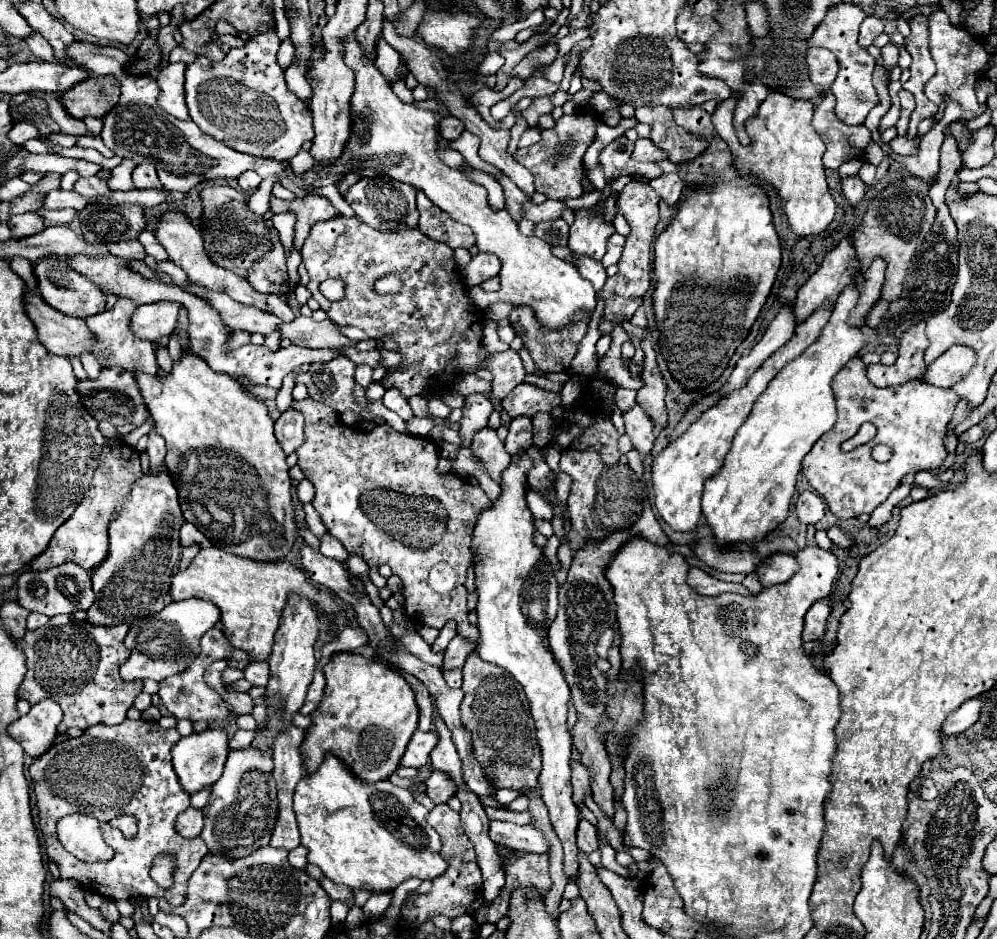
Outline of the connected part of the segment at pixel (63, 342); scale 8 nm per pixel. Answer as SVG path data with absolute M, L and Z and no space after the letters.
M38 291L26 293L26 309L36 323L40 341L50 353L62 357L82 357L84 353L94 355L98 339L88 329L84 319L64 315L50 307Z

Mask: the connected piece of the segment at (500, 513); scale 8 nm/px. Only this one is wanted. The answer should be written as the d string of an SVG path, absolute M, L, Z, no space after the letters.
M522 449L516 459L502 471L500 481L500 495L492 501L492 505L478 513L478 521L474 527L472 539L472 553L474 553L474 573L476 573L476 593L478 593L478 629L480 629L480 643L478 655L498 667L504 667L522 687L530 701L530 713L536 723L538 745L542 749L542 773L538 777L542 801L550 811L550 821L558 839L564 847L564 873L576 873L576 827L580 821L580 811L572 801L572 783L570 783L570 753L572 753L572 737L566 725L568 701L570 701L570 687L564 681L562 669L554 661L552 653L544 645L548 635L548 625L556 619L558 611L558 581L552 569L552 563L546 559L542 547L534 543L534 515L526 503L526 485L528 485L528 471L532 469L530 455Z

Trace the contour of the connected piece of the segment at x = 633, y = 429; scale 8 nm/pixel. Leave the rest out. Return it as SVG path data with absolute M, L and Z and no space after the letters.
M636 403L628 411L624 411L624 423L626 423L626 433L632 437L634 447L640 451L642 457L652 449L654 443L654 433L652 433L652 421L648 419L648 413Z

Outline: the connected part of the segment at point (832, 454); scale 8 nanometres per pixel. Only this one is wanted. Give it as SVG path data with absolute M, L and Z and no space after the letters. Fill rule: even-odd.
M854 357L834 377L834 395L838 405L838 421L814 443L812 451L804 457L802 467L808 483L826 501L828 509L836 517L850 519L860 513L872 513L898 487L906 473L938 469L946 459L946 425L958 403L958 395L952 389L940 389L928 385L922 379L912 379L898 387L880 389L868 381L862 359ZM866 421L874 423L876 437L870 443L844 453L840 445L854 437L860 425ZM878 443L892 447L894 455L888 463L876 463L872 459L872 447Z

